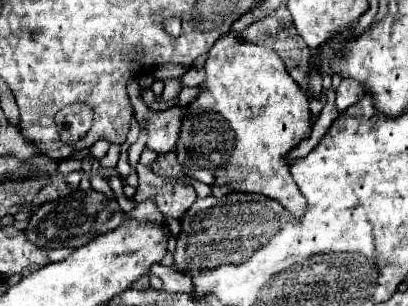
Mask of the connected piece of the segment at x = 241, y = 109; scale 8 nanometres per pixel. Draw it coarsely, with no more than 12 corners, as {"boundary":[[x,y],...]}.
{"boundary":[[210,48],[176,156],[184,174],[306,198],[288,154],[308,96],[274,50]]}

